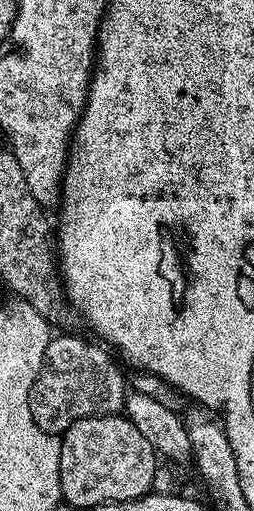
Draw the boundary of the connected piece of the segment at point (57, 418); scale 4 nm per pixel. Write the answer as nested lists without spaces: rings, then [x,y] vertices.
[[[55,334],[48,349],[44,349],[42,368],[30,394],[32,417],[44,433],[61,436],[76,421],[93,415],[116,415],[125,408],[127,380],[110,360],[111,352],[94,343],[78,335]]]

